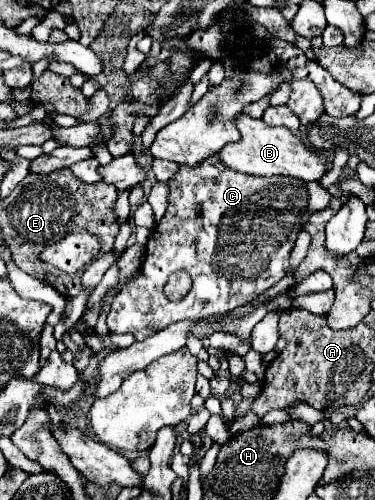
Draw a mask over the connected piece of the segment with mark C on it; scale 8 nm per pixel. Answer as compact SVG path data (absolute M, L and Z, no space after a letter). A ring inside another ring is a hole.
M218 156L206 158L196 168L180 166L180 170L170 180L168 210L158 222L158 226L152 228L150 240L146 244L142 274L126 282L124 288L112 300L112 308L108 312L110 332L132 334L138 342L142 342L148 336L164 330L172 322L222 316L262 296L268 288L272 288L286 276L286 272L290 270L290 252L294 248L298 232L308 222L308 216L328 206L330 198L330 192L320 188L318 182L300 182L298 178L284 176L262 178L234 172L226 168ZM176 270L188 270L192 274L194 284L186 298L172 302L164 296L162 286Z

